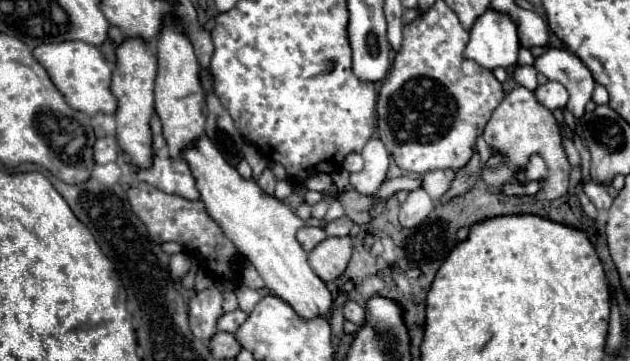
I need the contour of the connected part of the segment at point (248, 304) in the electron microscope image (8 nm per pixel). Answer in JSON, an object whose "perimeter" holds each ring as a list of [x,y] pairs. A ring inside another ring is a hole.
{"perimeter":[[[237,286],[235,294],[237,294],[237,298],[239,298],[239,308],[241,308],[243,312],[247,312],[247,314],[249,314],[249,312],[255,308],[255,304],[261,300],[261,294],[259,294],[257,290],[247,288],[247,286]]]}

